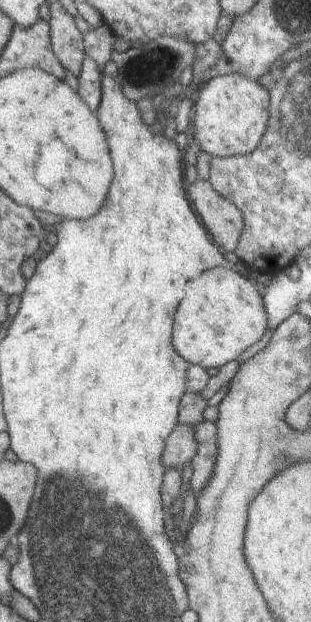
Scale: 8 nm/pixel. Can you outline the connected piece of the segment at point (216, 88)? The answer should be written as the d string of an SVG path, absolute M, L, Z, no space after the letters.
M220 75L206 81L194 102L193 139L210 157L244 156L251 153L263 137L269 119L270 95L259 81L244 75Z

